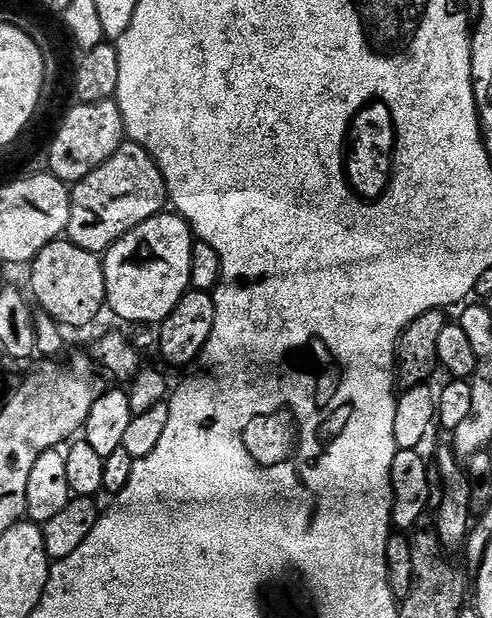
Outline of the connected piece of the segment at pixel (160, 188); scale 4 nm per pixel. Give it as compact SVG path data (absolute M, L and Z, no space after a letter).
M123 142L88 178L73 185L70 193L70 221L65 235L76 246L89 252L105 254L128 230L148 222L167 207L166 183L158 164L133 142Z

